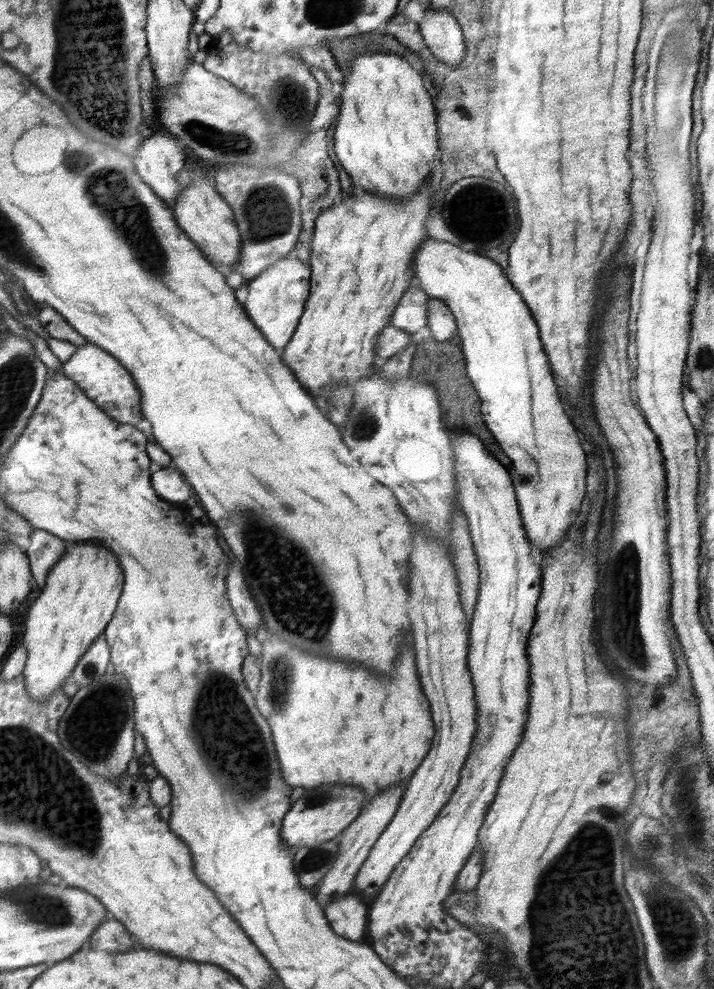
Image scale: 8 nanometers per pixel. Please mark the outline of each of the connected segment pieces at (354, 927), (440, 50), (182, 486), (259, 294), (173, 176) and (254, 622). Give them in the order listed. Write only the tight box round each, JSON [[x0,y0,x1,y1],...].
[[324,893,368,941],[417,10,466,66],[151,466,191,503],[244,252,310,349],[134,130,186,209],[226,561,260,634]]

